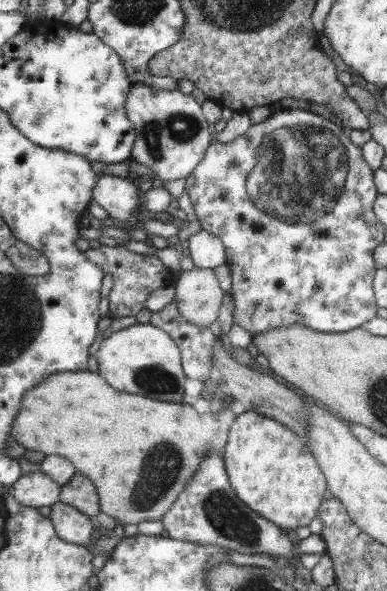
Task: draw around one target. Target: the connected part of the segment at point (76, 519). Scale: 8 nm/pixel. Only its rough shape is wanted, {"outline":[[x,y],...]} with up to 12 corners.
{"outline":[[61,501],[47,512],[62,541],[87,547],[92,523]]}

